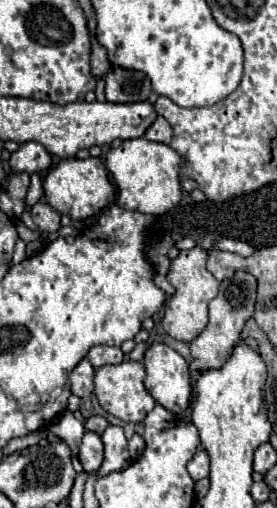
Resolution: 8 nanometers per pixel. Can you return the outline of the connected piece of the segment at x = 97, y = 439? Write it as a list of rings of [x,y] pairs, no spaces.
[[[85,432],[81,448],[79,448],[79,462],[85,470],[97,472],[103,462],[103,442],[101,436],[95,432]]]

